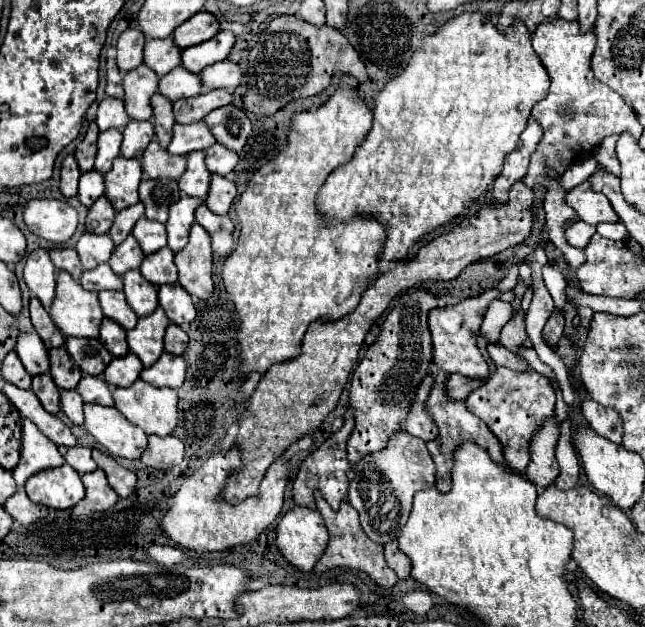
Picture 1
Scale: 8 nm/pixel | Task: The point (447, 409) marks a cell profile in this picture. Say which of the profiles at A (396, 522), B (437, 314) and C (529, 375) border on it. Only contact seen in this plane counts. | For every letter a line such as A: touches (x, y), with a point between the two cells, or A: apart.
A: touches (432, 461)
B: touches (443, 370)
C: touches (487, 428)

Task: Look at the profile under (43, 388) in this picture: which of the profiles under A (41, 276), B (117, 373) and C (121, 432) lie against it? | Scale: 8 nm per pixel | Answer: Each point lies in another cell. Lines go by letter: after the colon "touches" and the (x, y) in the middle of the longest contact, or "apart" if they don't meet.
A: apart
B: apart
C: apart

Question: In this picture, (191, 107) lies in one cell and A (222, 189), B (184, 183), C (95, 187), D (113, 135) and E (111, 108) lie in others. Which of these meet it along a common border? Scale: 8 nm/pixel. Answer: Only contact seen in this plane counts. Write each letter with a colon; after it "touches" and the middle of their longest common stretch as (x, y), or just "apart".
A: apart
B: apart
C: apart
D: apart
E: apart

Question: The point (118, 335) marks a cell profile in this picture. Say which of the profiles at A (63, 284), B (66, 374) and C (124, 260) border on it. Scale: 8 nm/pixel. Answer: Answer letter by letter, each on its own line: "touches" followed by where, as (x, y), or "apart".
A: touches (100, 326)
B: apart
C: apart

